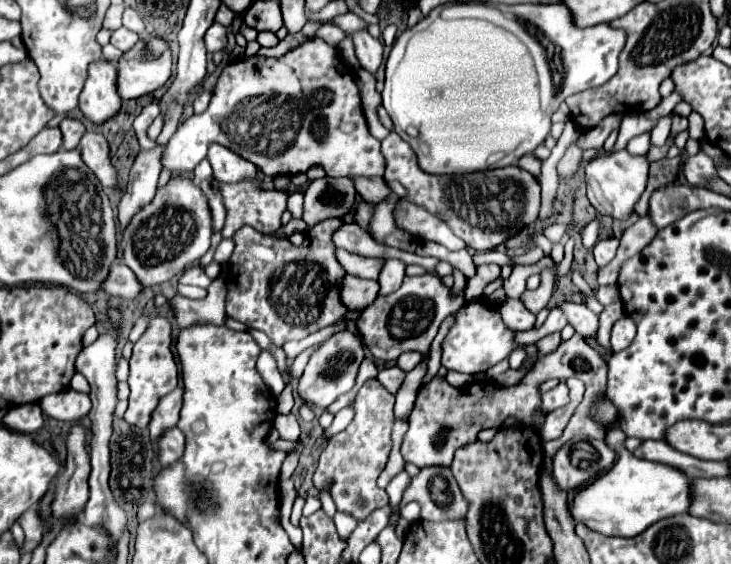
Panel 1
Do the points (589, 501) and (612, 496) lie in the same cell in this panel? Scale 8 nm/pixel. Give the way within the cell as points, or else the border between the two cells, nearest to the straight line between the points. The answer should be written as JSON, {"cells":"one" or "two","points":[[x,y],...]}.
{"cells":"one","points":[[601,501]]}

